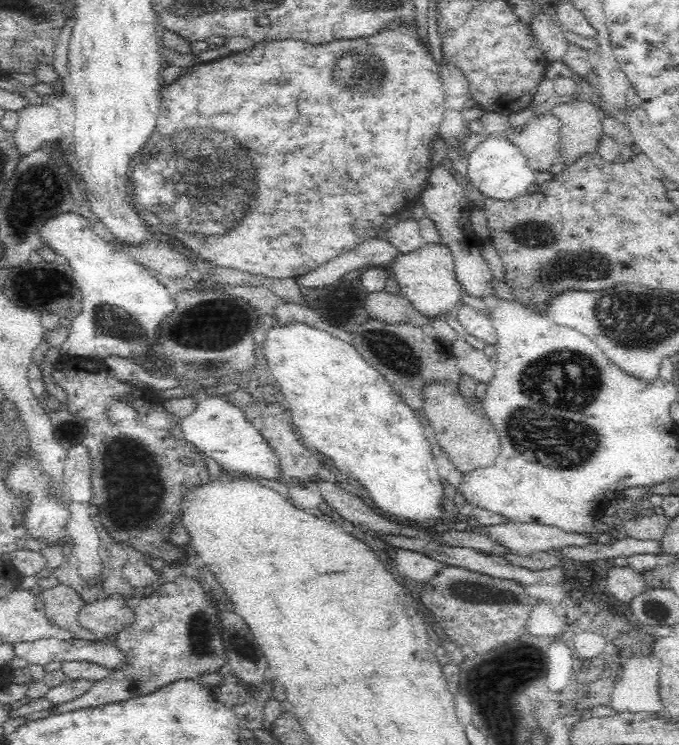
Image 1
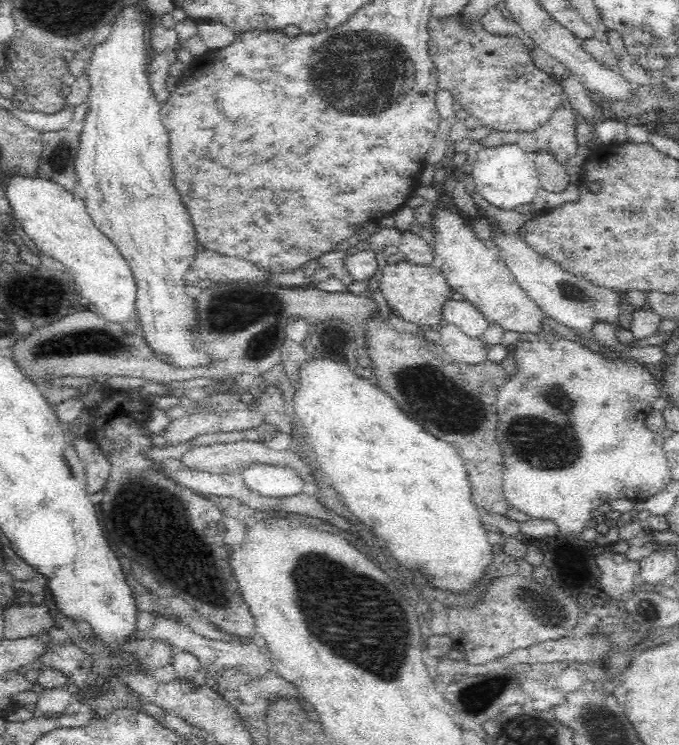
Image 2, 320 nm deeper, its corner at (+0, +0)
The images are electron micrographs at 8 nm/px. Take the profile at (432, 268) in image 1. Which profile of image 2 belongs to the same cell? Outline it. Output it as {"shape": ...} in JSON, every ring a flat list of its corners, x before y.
{"shape":[[403,260,386,265,378,274,380,292,394,309,394,313,402,316,404,320,418,324,422,328,438,328,442,320,444,304,450,300,453,288,447,283,444,273,438,262,428,265,414,264]]}

